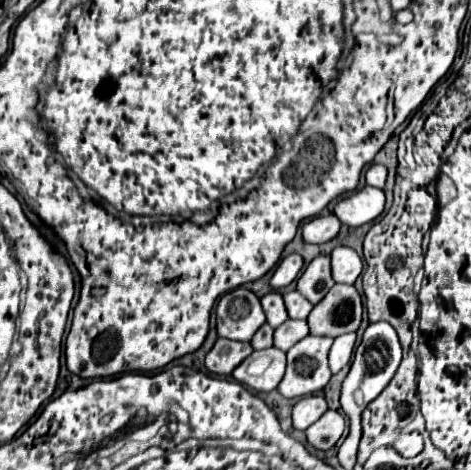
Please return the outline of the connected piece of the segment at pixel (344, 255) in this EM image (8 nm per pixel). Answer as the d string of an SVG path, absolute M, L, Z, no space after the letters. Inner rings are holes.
M337 246L331 252L331 276L339 284L353 284L361 274L363 264L353 248Z

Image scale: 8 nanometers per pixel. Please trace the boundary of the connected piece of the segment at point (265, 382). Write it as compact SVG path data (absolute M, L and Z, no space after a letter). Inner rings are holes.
M271 346L261 352L252 352L241 362L241 366L233 370L232 377L251 390L271 392L279 386L283 374L285 374L285 352Z

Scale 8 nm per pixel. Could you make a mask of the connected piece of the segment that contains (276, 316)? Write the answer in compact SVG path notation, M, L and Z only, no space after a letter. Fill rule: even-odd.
M271 292L271 294L263 296L263 298L261 298L261 306L263 306L263 310L265 310L267 324L269 324L271 328L277 328L277 326L281 326L281 324L287 320L287 310L285 310L285 304L283 304L281 294Z

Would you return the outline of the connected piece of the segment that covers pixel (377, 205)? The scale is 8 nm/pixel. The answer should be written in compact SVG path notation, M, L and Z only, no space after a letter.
M365 186L363 190L359 190L347 198L341 198L335 204L333 214L341 220L341 224L357 228L367 222L373 222L383 212L383 206L385 206L383 190Z

